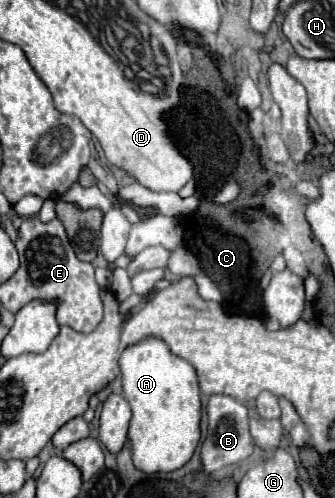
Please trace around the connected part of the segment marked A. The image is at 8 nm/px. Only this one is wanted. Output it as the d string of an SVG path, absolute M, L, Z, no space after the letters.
M146 338L128 346L120 356L124 398L132 406L128 440L134 466L144 474L174 472L188 464L200 442L202 402L196 370L174 356L160 338Z

